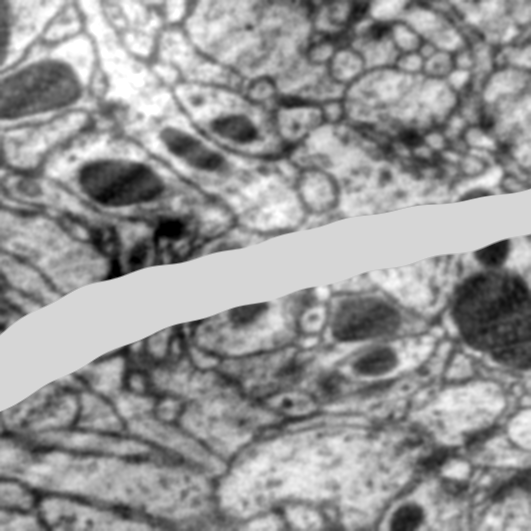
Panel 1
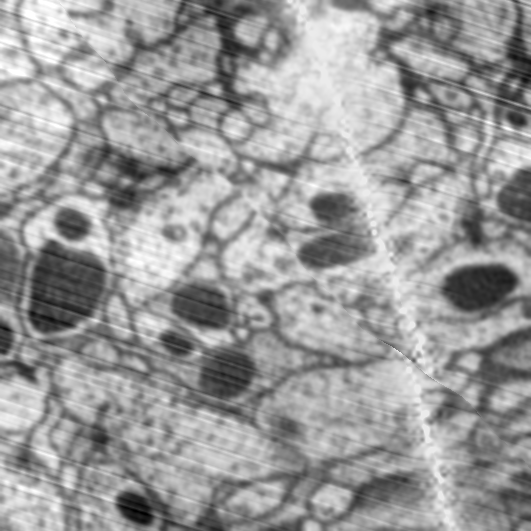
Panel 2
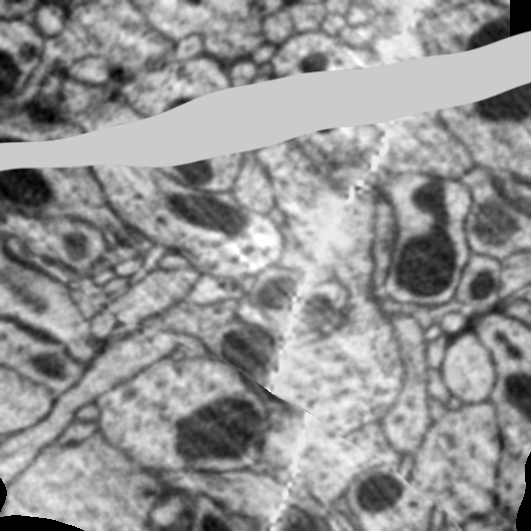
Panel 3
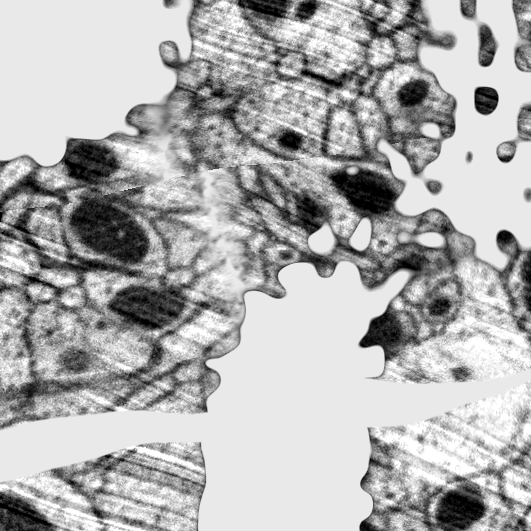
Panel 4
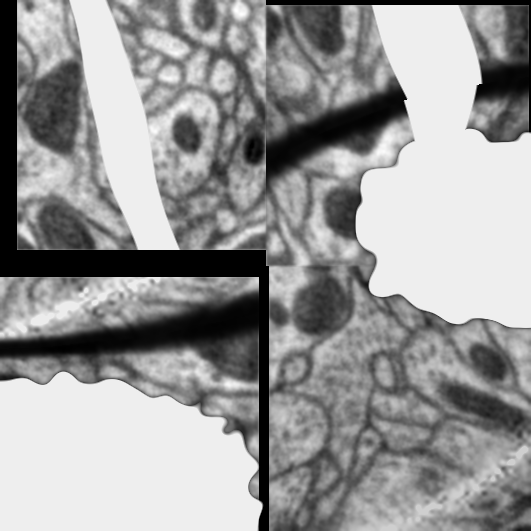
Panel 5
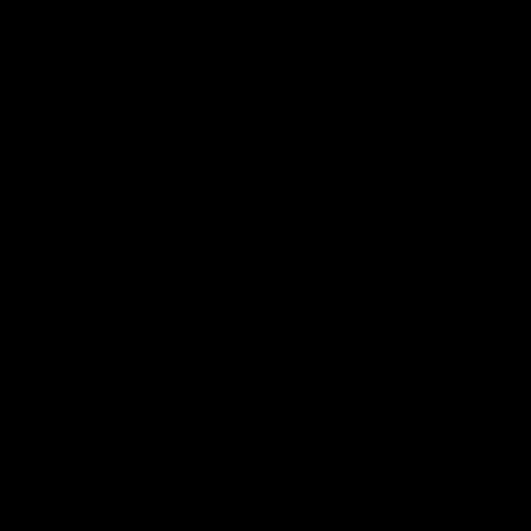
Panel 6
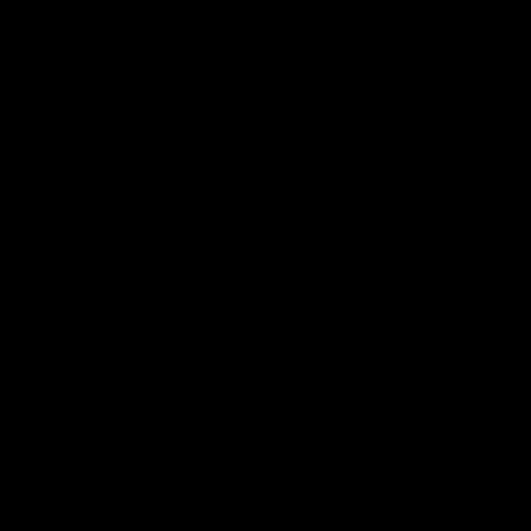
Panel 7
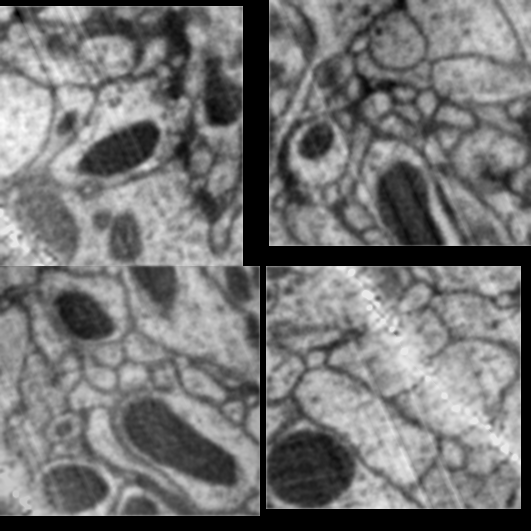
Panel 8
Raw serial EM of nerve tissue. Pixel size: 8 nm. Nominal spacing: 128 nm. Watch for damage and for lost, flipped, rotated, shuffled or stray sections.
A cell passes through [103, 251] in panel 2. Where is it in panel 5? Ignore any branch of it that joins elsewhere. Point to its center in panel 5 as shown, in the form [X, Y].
[304, 96]

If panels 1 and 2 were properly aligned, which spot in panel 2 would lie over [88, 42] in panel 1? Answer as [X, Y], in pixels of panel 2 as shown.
[504, 147]

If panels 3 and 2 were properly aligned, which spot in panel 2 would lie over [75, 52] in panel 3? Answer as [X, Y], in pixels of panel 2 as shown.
[446, 164]

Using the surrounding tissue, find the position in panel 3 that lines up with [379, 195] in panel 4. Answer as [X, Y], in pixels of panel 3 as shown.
[253, 230]

